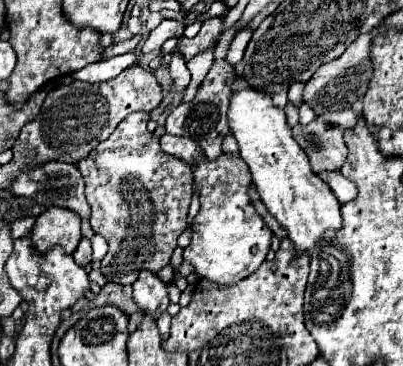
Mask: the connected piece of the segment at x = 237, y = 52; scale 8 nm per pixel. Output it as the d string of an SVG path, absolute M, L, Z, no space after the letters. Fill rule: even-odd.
M241 30L241 32L233 38L233 42L231 42L231 46L229 46L229 52L227 52L227 56L225 56L227 64L233 64L233 66L235 66L235 64L241 62L249 38L251 38L251 30Z

